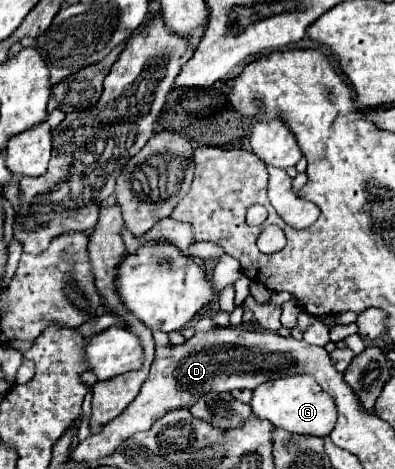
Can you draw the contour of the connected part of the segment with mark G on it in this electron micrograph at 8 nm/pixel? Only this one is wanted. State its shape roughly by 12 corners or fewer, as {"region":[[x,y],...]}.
{"region":[[309,375],[259,385],[255,417],[289,433],[325,437],[333,399]]}

